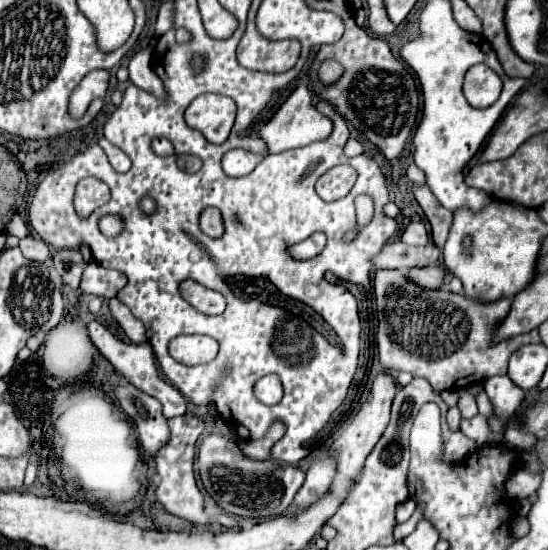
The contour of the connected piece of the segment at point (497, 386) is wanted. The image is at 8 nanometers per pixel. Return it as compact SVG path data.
M491 377L485 383L485 393L489 395L493 405L493 413L487 417L489 429L491 433L503 433L507 421L515 415L527 393L519 389L509 377Z

